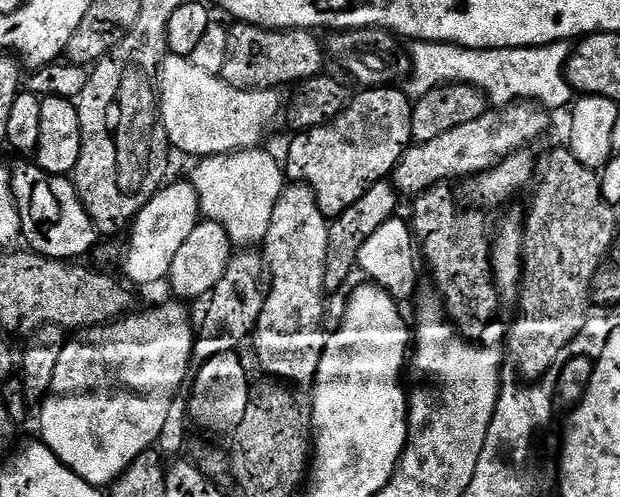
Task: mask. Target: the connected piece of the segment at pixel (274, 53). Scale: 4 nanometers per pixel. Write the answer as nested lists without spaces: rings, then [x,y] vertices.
[[[244,23],[234,24],[229,29],[227,39],[227,63],[223,63],[220,77],[236,89],[275,89],[281,85],[289,85],[292,81],[304,83],[322,72],[327,65],[327,54],[320,40],[316,41],[314,34],[307,29],[261,29],[258,25]]]

